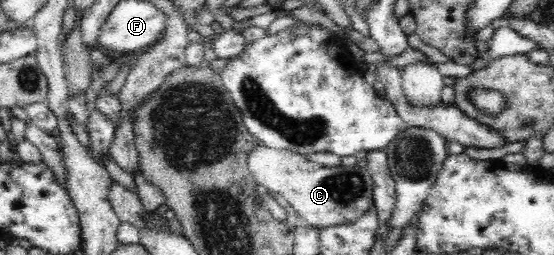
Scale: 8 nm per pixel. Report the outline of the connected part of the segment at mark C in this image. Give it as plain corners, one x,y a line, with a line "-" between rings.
259,145
247,155
247,165
259,185
282,195
297,211
302,222
318,228
353,223
374,203
375,182
369,172
367,158
359,158
355,165
325,167
309,160
306,155

